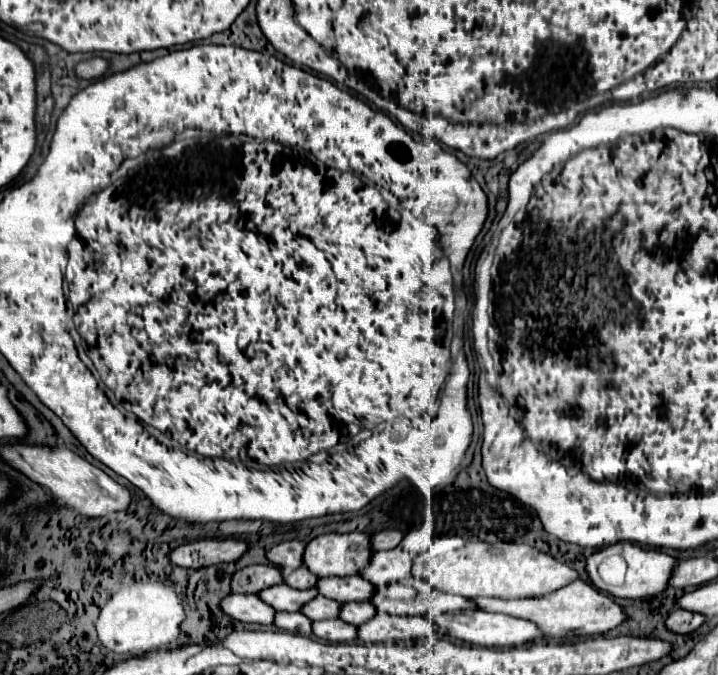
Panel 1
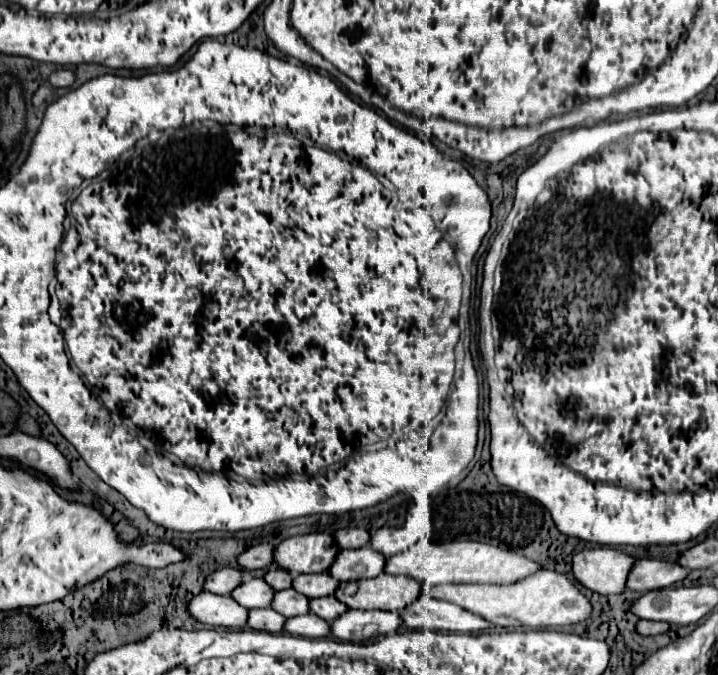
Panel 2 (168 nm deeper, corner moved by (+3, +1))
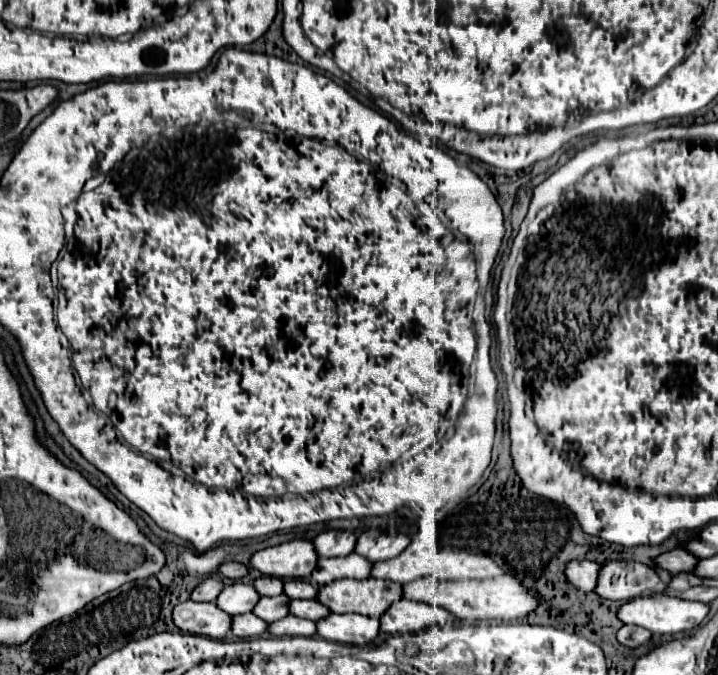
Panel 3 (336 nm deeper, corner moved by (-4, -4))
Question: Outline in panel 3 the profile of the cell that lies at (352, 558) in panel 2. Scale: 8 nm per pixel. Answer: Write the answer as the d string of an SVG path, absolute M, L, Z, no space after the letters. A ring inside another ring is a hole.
M358 553L346 557L328 557L320 559L318 569L314 569L312 577L318 585L328 585L336 579L368 579L372 571L372 563L366 557L358 557Z

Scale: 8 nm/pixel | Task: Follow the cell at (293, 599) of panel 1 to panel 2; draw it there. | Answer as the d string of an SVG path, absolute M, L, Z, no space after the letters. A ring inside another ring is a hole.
M251 578L245 580L243 584L239 584L231 596L235 598L237 604L243 604L245 608L269 608L271 600L273 600L275 590L263 580L263 578Z

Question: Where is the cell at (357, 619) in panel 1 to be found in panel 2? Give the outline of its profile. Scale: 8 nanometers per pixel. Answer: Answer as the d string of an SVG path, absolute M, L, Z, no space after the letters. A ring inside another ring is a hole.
M325 596L325 598L315 598L315 600L311 600L311 614L317 614L319 618L323 618L323 620L333 620L335 616L339 616L339 614L343 614L347 608L339 602L339 600L335 600L335 598L331 598L331 596Z

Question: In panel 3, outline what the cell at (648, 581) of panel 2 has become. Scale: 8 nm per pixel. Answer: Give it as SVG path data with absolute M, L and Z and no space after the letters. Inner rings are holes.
M610 561L602 567L596 593L610 601L630 601L650 595L658 585L660 577L652 567L638 561Z

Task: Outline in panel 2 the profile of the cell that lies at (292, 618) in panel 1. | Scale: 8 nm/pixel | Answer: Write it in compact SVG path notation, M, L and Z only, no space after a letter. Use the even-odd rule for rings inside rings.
M253 608L249 610L249 616L247 616L247 626L253 630L263 630L263 632L281 632L283 622L285 622L285 616L281 616L279 612L271 608L265 608L265 610Z

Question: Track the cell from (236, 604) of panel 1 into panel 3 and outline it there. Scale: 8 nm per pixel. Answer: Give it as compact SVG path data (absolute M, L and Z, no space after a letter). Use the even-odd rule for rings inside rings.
M184 601L174 607L174 623L182 631L224 639L232 631L232 615L222 611L216 603Z

